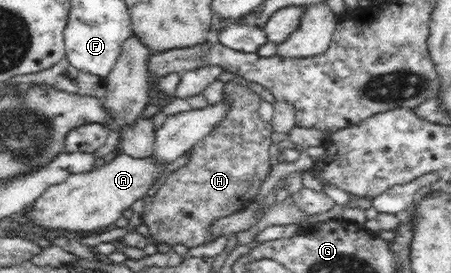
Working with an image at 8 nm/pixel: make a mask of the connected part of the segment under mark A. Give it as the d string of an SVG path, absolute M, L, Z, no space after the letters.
M116 152L100 163L94 171L69 175L66 181L51 185L33 203L32 207L22 215L24 223L46 231L72 231L72 233L96 233L108 225L115 223L126 209L130 208L137 199L145 199L146 193L166 165L157 165L153 157L138 159L123 152Z

